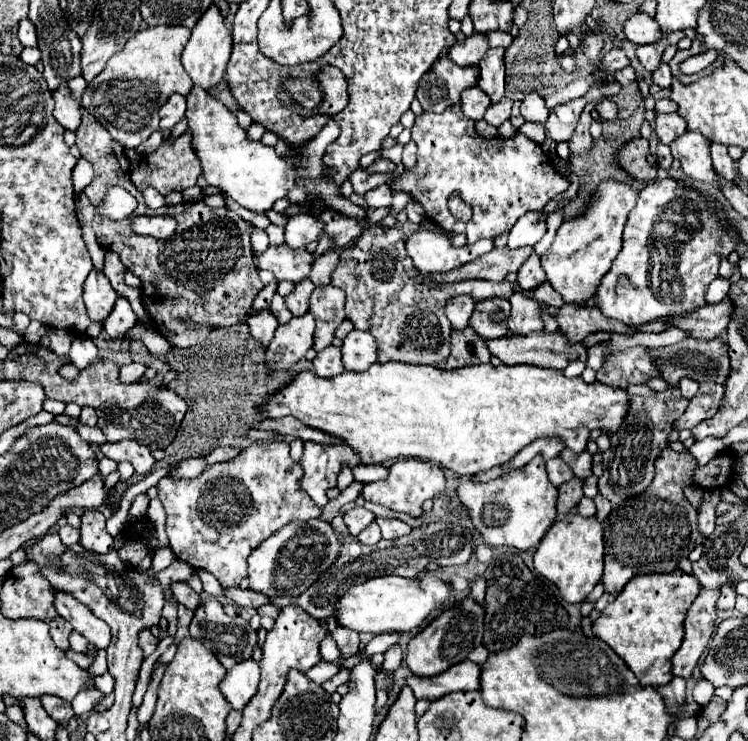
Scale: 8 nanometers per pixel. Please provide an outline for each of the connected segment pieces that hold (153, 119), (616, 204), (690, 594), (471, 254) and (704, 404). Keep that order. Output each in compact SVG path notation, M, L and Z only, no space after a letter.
M148 27L138 31L126 47L114 55L106 69L88 83L82 93L82 107L126 149L144 143L152 131L158 131L158 111L172 93L188 95L194 87L192 79L180 63L182 49L190 39L190 29L176 27Z
M616 179L602 181L584 205L580 215L566 219L554 237L552 247L542 257L542 269L552 287L564 297L566 303L586 301L596 293L600 279L608 273L614 257L622 245L622 229L628 213L638 201L638 191L630 183Z
M680 569L666 575L656 573L632 577L618 597L592 623L592 631L616 651L616 655L634 671L642 685L666 685L672 677L670 657L682 645L684 617L700 589L702 585L698 579Z
M416 231L406 239L406 251L422 273L448 273L488 253L492 247L494 243L488 239L464 247L452 247L448 237L434 231Z
M712 381L700 383L698 393L690 399L690 405L686 409L686 413L674 421L674 431L684 431L684 429L694 429L700 421L714 417L714 413L718 411L720 403L724 397L724 387Z

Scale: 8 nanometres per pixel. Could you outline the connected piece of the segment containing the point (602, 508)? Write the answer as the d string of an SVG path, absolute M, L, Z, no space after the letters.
M596 495L596 497L594 497L594 503L596 503L596 507L598 507L598 513L596 513L598 521L604 521L604 519L612 513L612 505L610 505L610 501L606 501L602 495Z

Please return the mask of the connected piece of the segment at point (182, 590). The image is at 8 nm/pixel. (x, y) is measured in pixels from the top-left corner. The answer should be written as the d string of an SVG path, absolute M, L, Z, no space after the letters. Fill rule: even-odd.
M176 581L176 583L172 583L170 589L172 589L172 593L176 595L178 603L184 605L186 609L190 609L190 611L194 611L194 609L202 603L202 601L200 601L200 595L194 593L184 581Z

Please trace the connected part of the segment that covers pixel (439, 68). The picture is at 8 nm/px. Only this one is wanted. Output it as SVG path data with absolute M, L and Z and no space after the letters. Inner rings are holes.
M442 55L426 77L420 79L416 97L424 111L442 113L446 107L460 103L460 93L478 83L478 67L458 67Z

